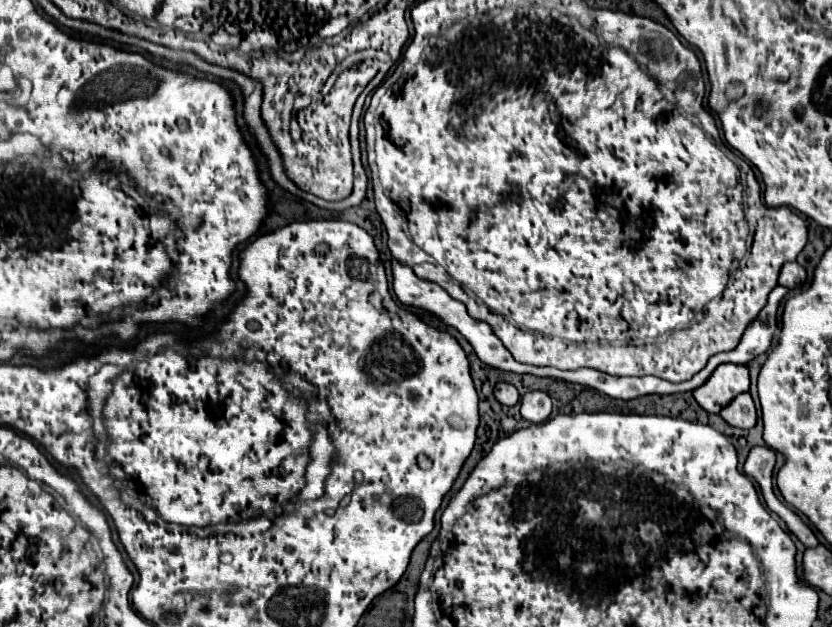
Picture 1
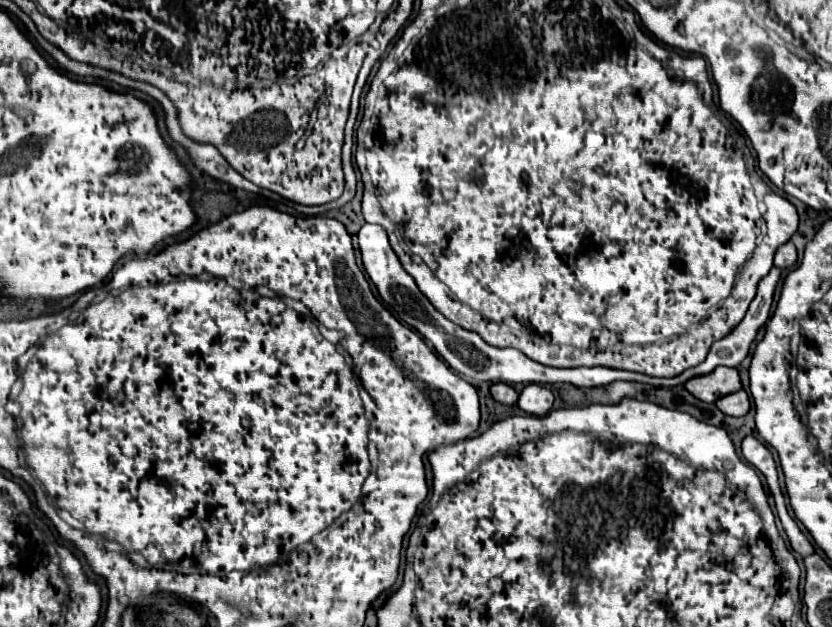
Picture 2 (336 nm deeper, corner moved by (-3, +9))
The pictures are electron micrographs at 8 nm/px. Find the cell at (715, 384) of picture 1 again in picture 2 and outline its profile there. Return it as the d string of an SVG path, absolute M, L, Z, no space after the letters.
M717 367L709 375L689 379L685 383L685 389L691 395L695 395L697 399L705 401L705 403L715 403L717 399L743 389L743 385L741 385L737 369L733 369L733 367Z

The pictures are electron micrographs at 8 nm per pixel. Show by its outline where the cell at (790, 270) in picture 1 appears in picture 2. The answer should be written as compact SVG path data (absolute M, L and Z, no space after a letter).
M791 241L777 249L777 253L775 253L775 267L789 269L789 267L795 265L795 261L797 261L797 249L795 249L795 245Z

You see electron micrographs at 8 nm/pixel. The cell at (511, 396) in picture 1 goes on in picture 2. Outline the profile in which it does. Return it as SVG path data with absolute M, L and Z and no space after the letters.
M493 383L491 385L491 395L493 395L495 401L499 401L503 405L513 405L513 403L517 403L517 397L519 397L517 391L507 383Z

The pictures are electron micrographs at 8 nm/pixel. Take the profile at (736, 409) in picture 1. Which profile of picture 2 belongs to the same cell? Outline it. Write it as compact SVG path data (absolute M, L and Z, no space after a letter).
M745 391L725 395L715 405L719 407L719 411L723 411L725 415L731 415L731 417L743 417L751 409L751 401L749 401L749 395Z

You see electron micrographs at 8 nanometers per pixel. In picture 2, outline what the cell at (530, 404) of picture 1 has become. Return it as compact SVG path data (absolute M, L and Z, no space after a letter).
M533 383L521 391L517 405L529 415L545 415L553 407L553 393L547 387Z

